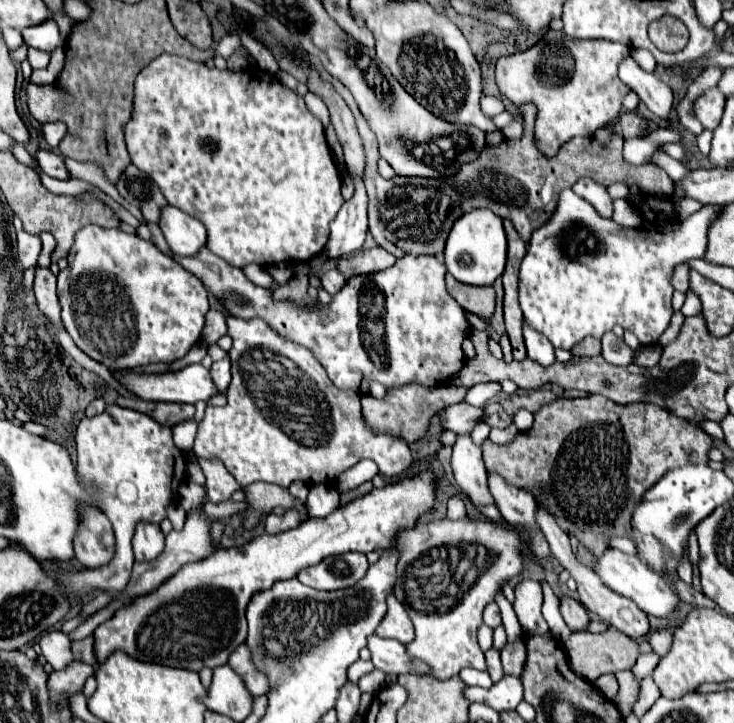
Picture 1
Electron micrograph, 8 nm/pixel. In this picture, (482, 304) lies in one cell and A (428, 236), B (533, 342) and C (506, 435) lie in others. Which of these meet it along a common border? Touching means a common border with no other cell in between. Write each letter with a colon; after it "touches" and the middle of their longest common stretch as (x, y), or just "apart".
A: apart
B: apart
C: apart

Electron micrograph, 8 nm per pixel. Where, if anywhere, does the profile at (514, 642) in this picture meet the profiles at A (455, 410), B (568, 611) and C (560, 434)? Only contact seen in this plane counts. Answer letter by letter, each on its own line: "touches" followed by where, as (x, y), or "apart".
A: apart
B: apart
C: apart

